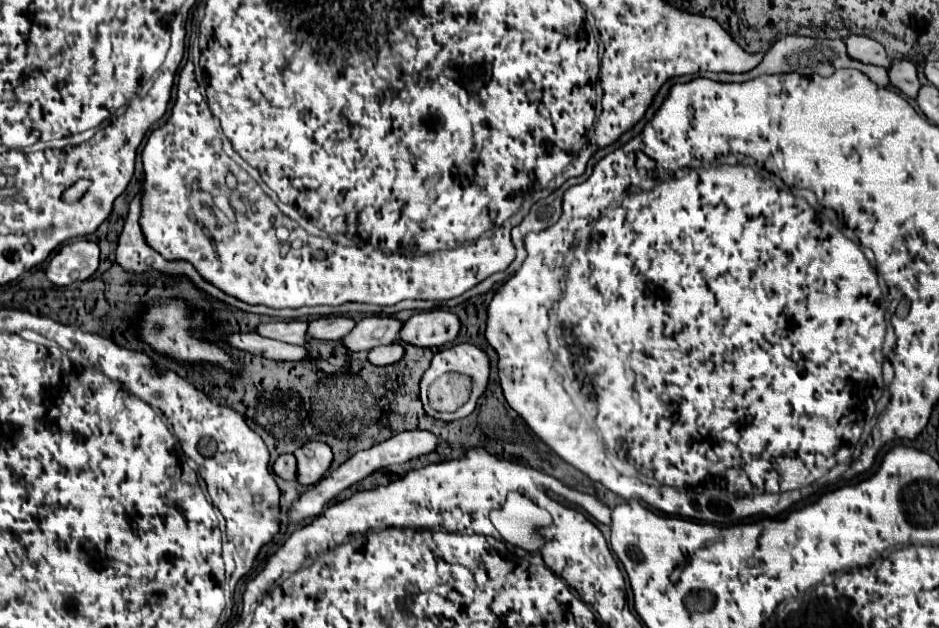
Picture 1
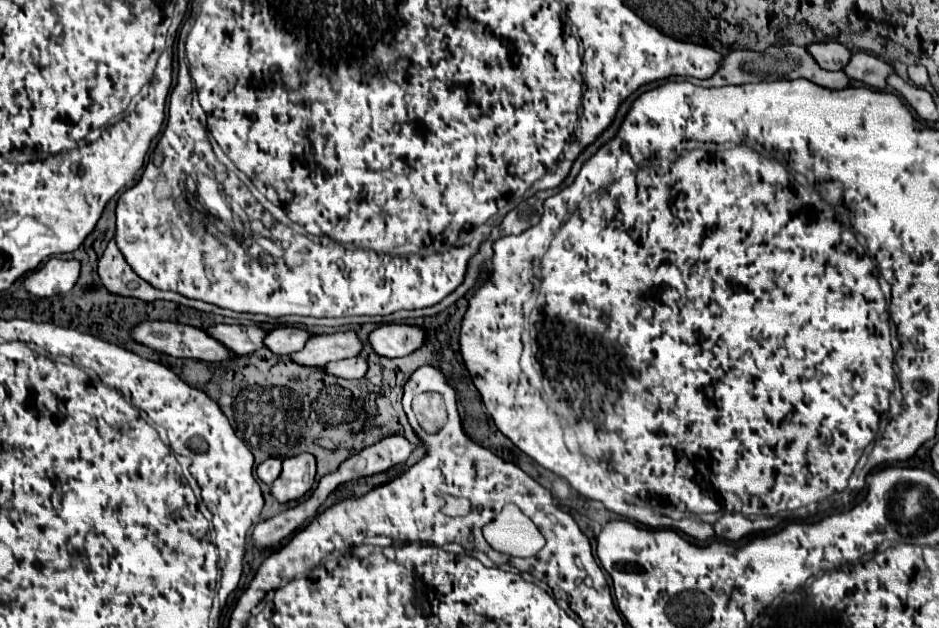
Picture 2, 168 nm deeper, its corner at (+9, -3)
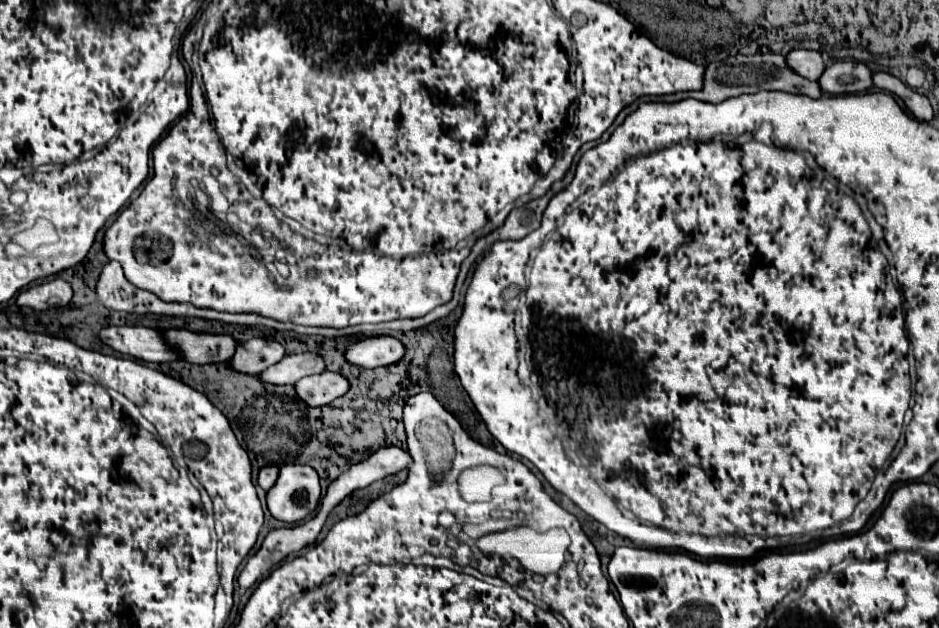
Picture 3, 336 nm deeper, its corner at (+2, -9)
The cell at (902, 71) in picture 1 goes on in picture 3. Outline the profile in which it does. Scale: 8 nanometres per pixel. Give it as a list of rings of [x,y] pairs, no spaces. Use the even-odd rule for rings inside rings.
[[[836,61],[826,67],[822,77],[818,79],[822,89],[830,95],[846,95],[860,93],[874,87],[872,69],[864,63],[854,61]]]

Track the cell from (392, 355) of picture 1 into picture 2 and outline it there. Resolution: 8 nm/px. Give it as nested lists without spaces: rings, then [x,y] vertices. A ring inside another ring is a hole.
[[[351,357],[351,359],[341,359],[335,363],[327,363],[325,367],[327,375],[341,377],[341,379],[361,379],[367,371],[367,363],[361,357]]]

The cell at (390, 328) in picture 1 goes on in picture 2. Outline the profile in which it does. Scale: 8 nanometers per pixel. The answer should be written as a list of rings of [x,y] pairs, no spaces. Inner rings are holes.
[[[353,331],[315,335],[305,343],[301,351],[291,355],[291,361],[305,367],[323,367],[329,361],[357,357],[359,351],[361,351],[361,341]]]

